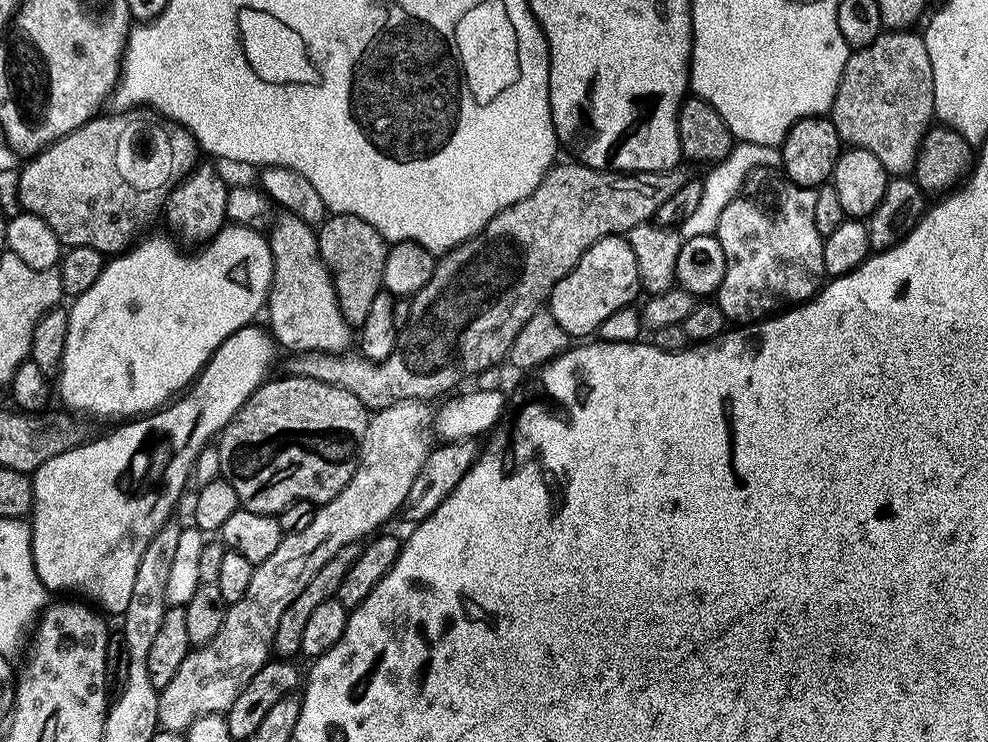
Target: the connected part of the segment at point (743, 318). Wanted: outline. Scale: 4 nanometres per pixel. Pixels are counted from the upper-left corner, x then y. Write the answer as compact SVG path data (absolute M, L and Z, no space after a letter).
M771 168L753 169L752 173L745 178L744 185L740 192L734 197L733 201L722 211L718 218L718 224L714 235L718 242L722 242L722 254L726 254L726 274L720 283L720 289L714 294L714 302L722 310L725 321L731 322L736 326L751 326L765 318L771 317L777 310L787 309L789 306L799 306L812 299L820 291L825 283L824 263L822 262L822 246L824 237L818 234L818 226L814 226L814 202L816 201L816 189L798 186L790 182L783 171Z

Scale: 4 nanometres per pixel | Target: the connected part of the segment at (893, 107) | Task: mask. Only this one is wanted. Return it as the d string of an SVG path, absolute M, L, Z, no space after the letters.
M885 30L870 46L855 49L849 55L838 82L830 119L845 145L870 150L889 174L907 176L915 169L920 143L933 127L935 114L934 70L930 70L930 54L926 54L923 35L916 30Z

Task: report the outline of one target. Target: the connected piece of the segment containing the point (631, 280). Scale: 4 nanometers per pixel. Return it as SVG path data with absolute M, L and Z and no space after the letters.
M607 236L594 242L594 246L590 246L582 258L578 258L574 270L570 270L570 274L566 274L566 278L554 286L552 295L546 301L546 308L554 314L558 326L562 326L568 337L588 338L591 332L592 335L599 333L602 322L606 322L614 310L629 307L632 299L641 292L634 250L630 250L624 236Z

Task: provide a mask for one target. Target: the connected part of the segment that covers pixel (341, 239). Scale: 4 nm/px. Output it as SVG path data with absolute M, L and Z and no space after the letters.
M341 212L329 215L324 223L319 225L318 239L320 242L320 257L332 275L332 285L338 298L338 306L346 318L346 322L359 326L366 322L366 314L374 298L384 288L384 267L390 247L388 241L370 226L370 222L362 222L354 214Z

